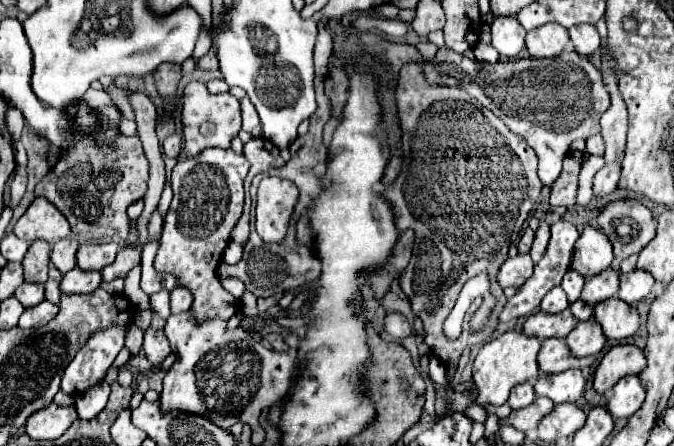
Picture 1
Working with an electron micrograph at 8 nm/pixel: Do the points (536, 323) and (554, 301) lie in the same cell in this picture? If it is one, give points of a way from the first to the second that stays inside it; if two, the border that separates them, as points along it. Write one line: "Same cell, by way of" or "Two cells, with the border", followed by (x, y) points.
Two cells, with the border (539, 310), (546, 312), (547, 314), (559, 314), (559, 312), (563, 312), (563, 310), (569, 308)

